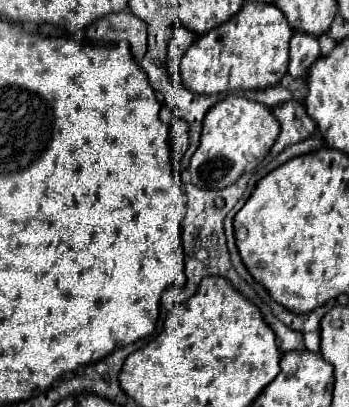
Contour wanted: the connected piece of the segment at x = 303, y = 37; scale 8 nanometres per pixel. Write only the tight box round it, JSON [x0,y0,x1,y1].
[288,33,320,77]

